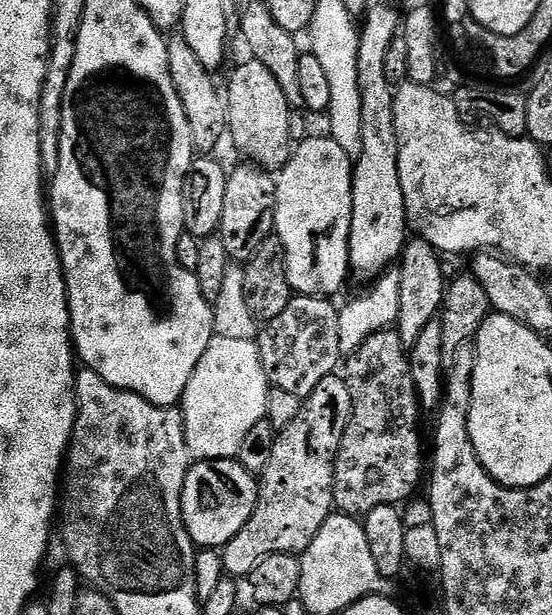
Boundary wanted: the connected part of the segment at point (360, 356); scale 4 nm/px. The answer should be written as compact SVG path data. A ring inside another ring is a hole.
M396 328L367 338L347 357L343 376L351 391L353 414L337 452L333 504L349 518L363 519L375 507L408 502L416 494L417 484L422 484L427 469L426 454L421 454L423 410L411 379L407 347Z

